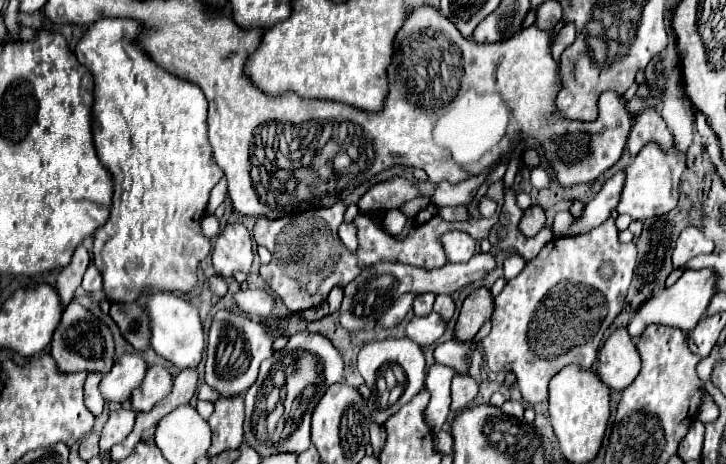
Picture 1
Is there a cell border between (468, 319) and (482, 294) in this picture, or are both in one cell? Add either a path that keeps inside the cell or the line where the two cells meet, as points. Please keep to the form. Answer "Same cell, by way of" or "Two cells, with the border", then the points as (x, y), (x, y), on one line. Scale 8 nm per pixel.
Same cell, by way of (475, 307)

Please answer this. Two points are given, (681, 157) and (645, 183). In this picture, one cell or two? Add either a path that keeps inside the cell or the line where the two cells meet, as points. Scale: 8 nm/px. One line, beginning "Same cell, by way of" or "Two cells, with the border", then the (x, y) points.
Same cell, by way of (664, 165)

